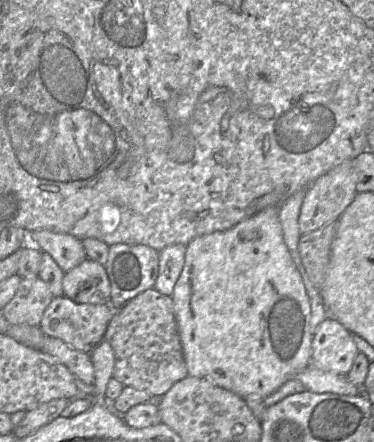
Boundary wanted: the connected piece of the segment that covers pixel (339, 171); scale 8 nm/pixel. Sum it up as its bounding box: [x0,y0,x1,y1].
[299,160,358,235]

